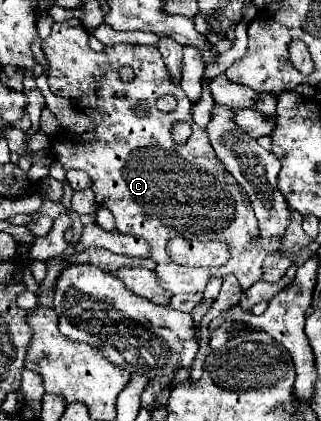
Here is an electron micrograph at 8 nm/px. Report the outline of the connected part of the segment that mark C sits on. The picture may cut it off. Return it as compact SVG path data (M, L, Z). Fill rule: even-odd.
M68 19L62 23L52 25L52 33L48 39L42 41L42 51L48 61L48 85L50 91L58 97L66 97L70 101L76 101L74 107L88 115L92 123L96 125L94 131L88 133L70 133L62 131L56 135L50 135L50 155L62 167L68 169L80 169L86 171L92 177L92 190L96 195L96 203L100 207L106 207L112 211L116 219L116 229L120 233L144 237L150 243L150 259L158 263L156 275L158 285L170 293L202 293L208 285L210 277L226 277L234 275L242 289L252 287L256 281L262 279L262 265L268 255L274 255L282 247L282 239L268 239L264 241L258 231L258 221L252 211L252 203L248 201L248 195L244 189L240 189L240 183L220 165L220 159L216 157L206 129L198 127L192 121L190 107L192 103L178 85L170 83L170 75L164 69L164 61L160 57L160 51L150 45L108 45L104 51L92 51L88 45L88 31L84 29L80 19ZM120 65L130 65L134 69L132 83L122 83L118 77ZM162 95L174 95L178 105L170 113L162 113L156 109L156 99ZM146 103L146 111L138 111L136 105ZM178 121L186 121L192 127L192 135L186 139L184 145L178 145L172 137L172 127ZM174 237L190 237L190 239L202 239L202 241L222 241L230 247L230 263L218 269L190 269L180 267L168 259L166 243Z

